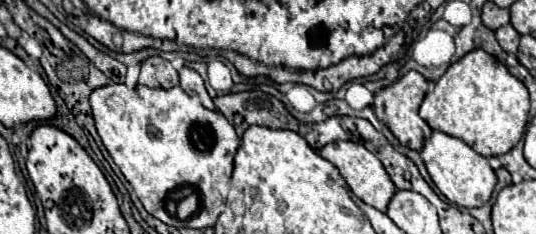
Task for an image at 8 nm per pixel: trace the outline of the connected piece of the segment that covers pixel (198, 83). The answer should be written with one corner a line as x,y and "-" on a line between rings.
183,66
183,68
179,70
179,76
181,76
181,88
183,88
189,96
199,98
199,100
201,100
201,104
203,104
205,108
215,110
215,104
213,104
211,96
209,96
209,94
207,94
207,90
205,90
203,78
201,78
195,70
191,70
191,68

